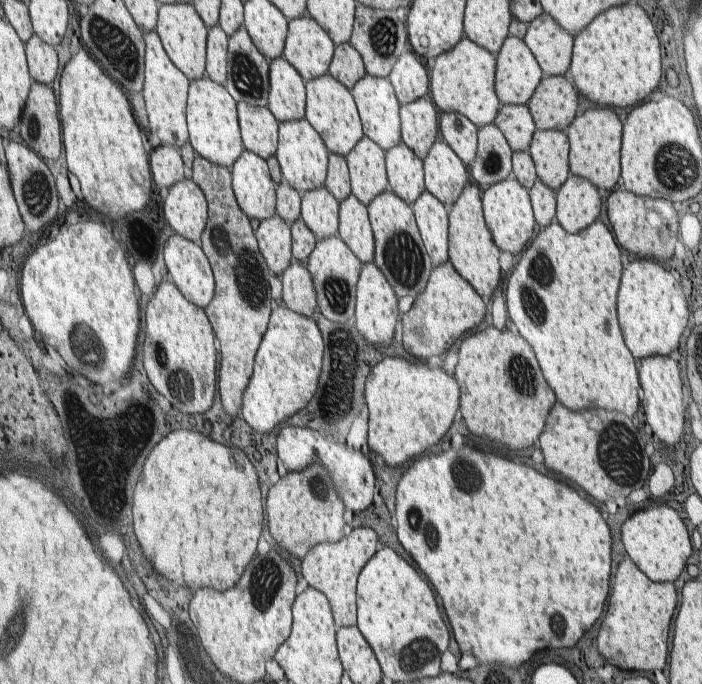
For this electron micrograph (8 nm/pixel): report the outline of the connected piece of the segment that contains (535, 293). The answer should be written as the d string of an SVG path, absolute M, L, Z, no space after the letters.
M554 219L552 220L552 224L546 226L546 228L542 228L542 230L538 232L538 236L530 242L530 246L515 258L513 269L510 270L507 275L504 294L508 316L510 320L514 322L513 328L520 333L520 336L530 344L533 351L536 353L545 379L548 381L550 388L553 388L553 391L557 395L557 402L566 405L566 408L569 408L572 412L597 408L621 412L626 416L634 416L634 414L637 413L636 410L638 410L638 406L640 406L640 404L638 404L638 390L640 390L640 384L638 384L636 362L634 362L634 358L632 358L633 352L630 352L629 345L624 342L619 320L617 318L617 296L620 286L620 274L622 274L622 270L624 270L624 268L622 268L620 254L622 254L622 252L620 252L618 244L614 242L612 232L608 230L608 226L606 226L604 222L596 220L596 222L590 224L588 228L584 228L582 232L570 234L566 232L565 228L562 228L562 225L557 219Z

